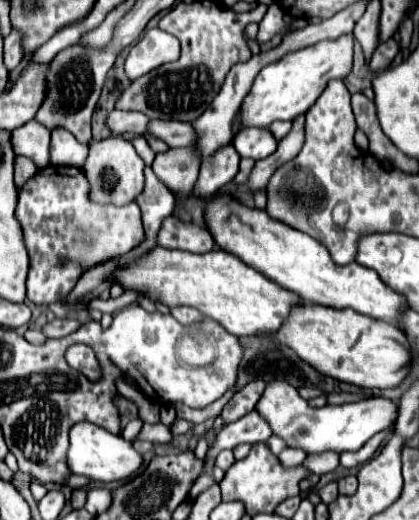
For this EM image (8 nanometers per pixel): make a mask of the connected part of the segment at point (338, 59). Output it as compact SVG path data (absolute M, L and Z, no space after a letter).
M347 34L337 40L317 42L303 50L295 50L283 56L279 62L265 66L255 76L253 88L241 104L241 126L269 128L275 120L295 120L315 104L315 100L321 96L331 78L343 80L349 74L351 60L353 60L353 36Z

